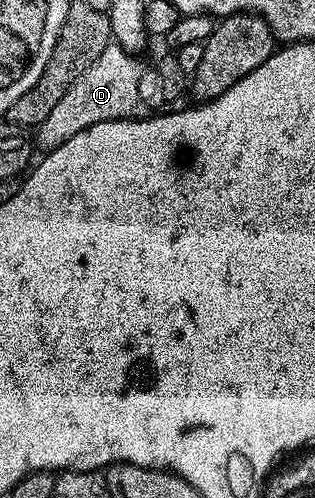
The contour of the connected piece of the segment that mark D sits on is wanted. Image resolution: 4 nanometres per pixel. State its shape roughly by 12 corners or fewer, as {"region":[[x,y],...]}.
{"region":[[113,42],[38,129],[41,149],[111,120],[143,120],[140,64]]}

